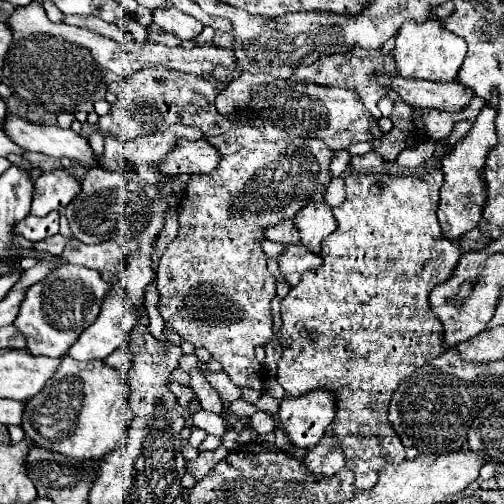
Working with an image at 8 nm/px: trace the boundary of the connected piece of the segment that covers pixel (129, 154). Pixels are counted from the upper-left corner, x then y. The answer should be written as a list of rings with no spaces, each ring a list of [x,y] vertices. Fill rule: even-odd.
[[[174,123],[166,131],[154,131],[152,135],[140,135],[134,137],[132,141],[122,143],[120,153],[130,163],[138,165],[136,171],[146,183],[160,183],[162,175],[158,175],[156,163],[174,147],[174,143],[182,138],[194,141],[205,137],[204,133],[196,127]]]

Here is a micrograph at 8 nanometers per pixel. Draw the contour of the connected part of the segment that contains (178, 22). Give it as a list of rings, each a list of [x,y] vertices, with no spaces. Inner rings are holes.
[[[164,9],[154,13],[154,23],[166,31],[172,31],[178,39],[196,39],[202,31],[202,23],[196,21],[194,17],[178,11],[178,9]]]

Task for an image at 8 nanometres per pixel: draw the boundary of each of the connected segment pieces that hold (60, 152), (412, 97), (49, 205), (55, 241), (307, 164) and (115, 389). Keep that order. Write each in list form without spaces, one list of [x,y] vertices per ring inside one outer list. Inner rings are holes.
[[[18,115],[6,117],[2,129],[4,129],[4,133],[6,133],[16,145],[20,145],[20,147],[26,149],[26,151],[38,151],[38,153],[44,153],[44,155],[56,157],[56,159],[66,157],[66,159],[78,163],[78,167],[82,167],[82,169],[86,169],[86,171],[88,171],[88,167],[104,167],[104,165],[100,163],[100,157],[94,155],[90,143],[88,143],[82,135],[74,133],[72,129],[60,129],[58,125],[40,125],[40,123],[24,121],[24,119],[18,117]]]
[[[378,75],[378,83],[382,87],[392,89],[398,93],[408,105],[422,109],[432,107],[448,113],[458,113],[466,103],[472,101],[472,91],[468,91],[458,81],[450,83],[430,83],[430,81],[416,81],[416,79],[402,79],[392,75]]]
[[[56,169],[38,177],[32,197],[32,215],[44,217],[50,211],[64,211],[66,205],[80,193],[80,179],[66,171]]]
[[[59,233],[40,241],[40,243],[34,243],[34,249],[36,251],[48,252],[54,256],[60,256],[68,242],[68,239],[60,235]]]
[[[236,127],[208,139],[220,151],[220,163],[216,171],[190,175],[188,187],[180,197],[180,229],[158,265],[158,309],[182,339],[194,347],[204,347],[238,387],[250,385],[260,391],[264,389],[264,369],[254,357],[254,347],[266,345],[272,339],[270,301],[276,295],[276,279],[266,269],[260,239],[264,237],[266,225],[292,219],[306,203],[324,199],[324,191],[330,185],[328,167],[334,151],[320,143],[320,139],[266,141],[256,127]]]
[[[62,357],[56,375],[48,379],[44,391],[24,403],[24,419],[20,427],[36,447],[68,455],[76,461],[100,461],[110,451],[126,443],[126,429],[133,418],[134,413],[128,406],[128,387],[122,381],[120,371],[104,365],[104,361],[74,361],[70,357]]]

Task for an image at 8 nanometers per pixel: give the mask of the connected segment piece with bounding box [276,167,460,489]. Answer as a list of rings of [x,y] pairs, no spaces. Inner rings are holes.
[[[430,167],[422,175],[408,175],[408,177],[390,177],[390,175],[380,175],[380,173],[350,173],[350,175],[346,175],[344,181],[346,181],[346,185],[344,185],[346,199],[340,207],[336,207],[332,211],[334,217],[336,217],[338,227],[332,235],[328,235],[328,239],[324,239],[324,247],[320,249],[322,267],[318,267],[316,271],[304,273],[300,283],[294,289],[290,289],[290,293],[282,301],[282,329],[280,329],[282,357],[278,361],[276,379],[282,385],[282,389],[286,391],[286,395],[290,395],[290,397],[300,397],[300,395],[306,395],[314,389],[328,389],[328,391],[334,393],[334,399],[336,399],[336,417],[332,421],[334,435],[340,439],[342,453],[346,455],[346,467],[354,471],[354,487],[356,489],[370,489],[378,479],[378,461],[380,461],[380,457],[394,463],[394,465],[404,461],[406,451],[402,447],[402,441],[394,433],[392,425],[386,419],[388,403],[392,399],[392,391],[396,391],[396,387],[406,377],[410,377],[416,369],[420,369],[424,363],[436,359],[436,355],[442,353],[442,323],[432,313],[432,309],[428,305],[428,295],[436,285],[444,283],[452,275],[452,269],[456,267],[456,263],[460,259],[460,247],[456,247],[446,237],[442,237],[440,223],[438,223],[438,217],[436,217],[438,191],[442,187],[442,171],[438,167]],[[302,329],[308,331],[306,337],[300,335]]]

